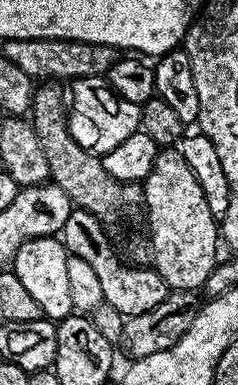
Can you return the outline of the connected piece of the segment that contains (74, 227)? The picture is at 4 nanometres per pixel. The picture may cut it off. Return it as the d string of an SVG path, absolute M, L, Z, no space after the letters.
M72 210L62 232L62 242L68 248L69 255L82 257L82 261L86 261L94 268L94 273L102 284L104 302L114 305L114 309L118 309L118 313L126 317L146 313L162 305L162 301L170 294L170 288L162 281L156 270L144 265L125 265L122 262L98 217L94 217L88 211Z

